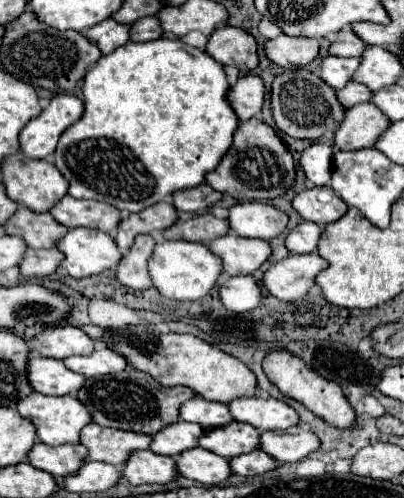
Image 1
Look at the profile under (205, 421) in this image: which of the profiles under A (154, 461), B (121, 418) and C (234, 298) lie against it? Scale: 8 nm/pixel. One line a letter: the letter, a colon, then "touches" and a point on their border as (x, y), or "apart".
A: apart
B: touches (181, 406)
C: apart

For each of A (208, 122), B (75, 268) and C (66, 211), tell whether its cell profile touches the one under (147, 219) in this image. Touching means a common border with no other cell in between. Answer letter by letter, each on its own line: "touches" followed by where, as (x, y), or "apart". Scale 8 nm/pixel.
A: touches (143, 208)
B: touches (116, 244)
C: touches (118, 224)

